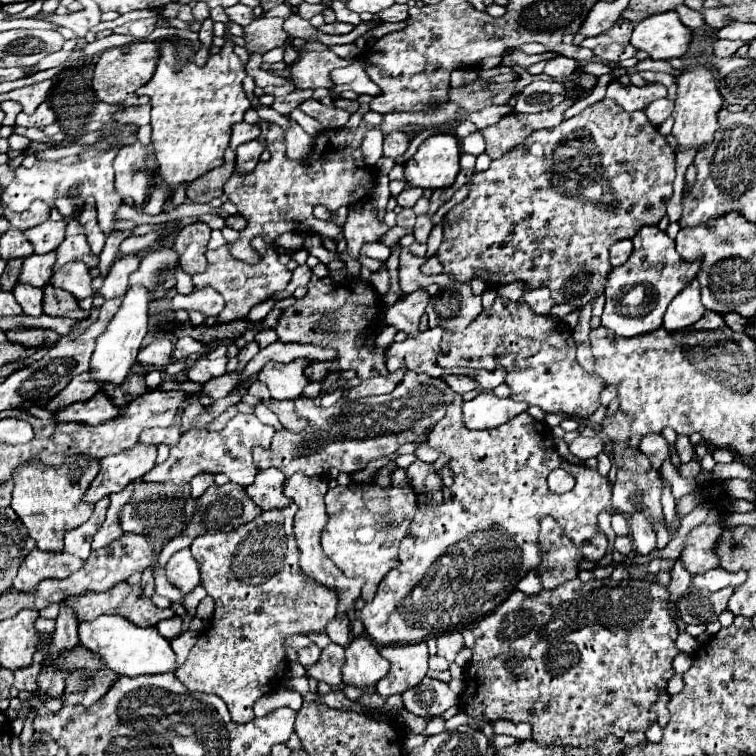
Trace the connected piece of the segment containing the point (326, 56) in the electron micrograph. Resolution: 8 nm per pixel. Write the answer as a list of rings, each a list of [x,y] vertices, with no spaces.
[[[308,52],[292,66],[292,80],[298,88],[330,88],[330,70],[348,66],[350,62],[334,52]]]

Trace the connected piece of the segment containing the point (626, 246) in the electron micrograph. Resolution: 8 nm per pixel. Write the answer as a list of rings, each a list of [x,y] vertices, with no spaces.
[[[630,240],[616,242],[614,246],[610,246],[610,264],[620,266],[620,264],[624,264],[628,260],[630,254],[632,254],[632,242]]]

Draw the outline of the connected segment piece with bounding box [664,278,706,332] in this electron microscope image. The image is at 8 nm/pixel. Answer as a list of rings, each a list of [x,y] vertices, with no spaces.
[[[694,278],[690,286],[686,286],[686,290],[682,290],[682,294],[678,294],[678,298],[674,298],[674,302],[668,306],[664,328],[670,332],[684,330],[698,322],[704,312],[706,308],[700,302],[700,284]]]

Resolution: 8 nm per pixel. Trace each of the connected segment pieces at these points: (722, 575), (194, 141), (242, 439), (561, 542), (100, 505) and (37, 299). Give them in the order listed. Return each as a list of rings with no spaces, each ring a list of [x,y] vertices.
[[[714,568],[714,570],[708,570],[708,572],[698,574],[698,576],[692,578],[696,588],[706,588],[710,592],[722,590],[726,586],[740,586],[744,580],[746,580],[746,572],[744,570],[728,572],[728,570],[722,570],[722,568]]]
[[[228,40],[226,46],[222,48],[220,54],[210,56],[208,64],[204,68],[198,68],[194,62],[182,64],[176,52],[176,46],[172,42],[162,42],[160,44],[160,60],[156,66],[156,72],[148,84],[140,88],[142,94],[150,96],[152,104],[152,144],[154,144],[154,154],[158,160],[158,174],[164,184],[168,184],[170,194],[180,186],[180,184],[190,184],[196,178],[204,176],[216,166],[222,166],[224,162],[224,150],[228,148],[230,142],[230,126],[236,122],[242,122],[244,112],[250,108],[250,100],[244,94],[242,88],[242,78],[246,76],[244,64],[240,58],[234,54],[234,44]]]
[[[238,414],[228,422],[222,432],[208,432],[208,430],[188,430],[182,434],[180,442],[170,448],[170,456],[160,464],[154,466],[144,478],[148,482],[172,482],[172,484],[188,484],[196,474],[226,474],[232,482],[240,486],[250,486],[254,476],[258,474],[254,460],[252,460],[252,446],[270,446],[274,436],[274,428],[262,424],[254,414]]]
[[[542,516],[542,520],[540,520],[538,544],[540,544],[540,554],[542,554],[540,566],[530,570],[530,574],[526,574],[526,578],[522,578],[522,582],[518,582],[518,586],[516,586],[524,594],[538,594],[542,590],[556,588],[562,582],[568,582],[568,580],[576,578],[578,576],[578,564],[584,560],[582,554],[578,554],[578,548],[574,546],[574,542],[564,534],[564,530],[550,516]]]
[[[102,498],[100,502],[96,502],[94,506],[94,514],[90,516],[90,520],[86,520],[82,526],[66,532],[64,536],[64,552],[68,554],[76,554],[78,558],[86,560],[90,556],[90,542],[92,542],[92,536],[96,534],[98,526],[104,522],[104,516],[106,516],[106,510],[108,510],[108,498]]]
[[[26,282],[14,286],[14,298],[18,298],[18,304],[28,316],[42,316],[42,292],[42,288],[26,286]]]

